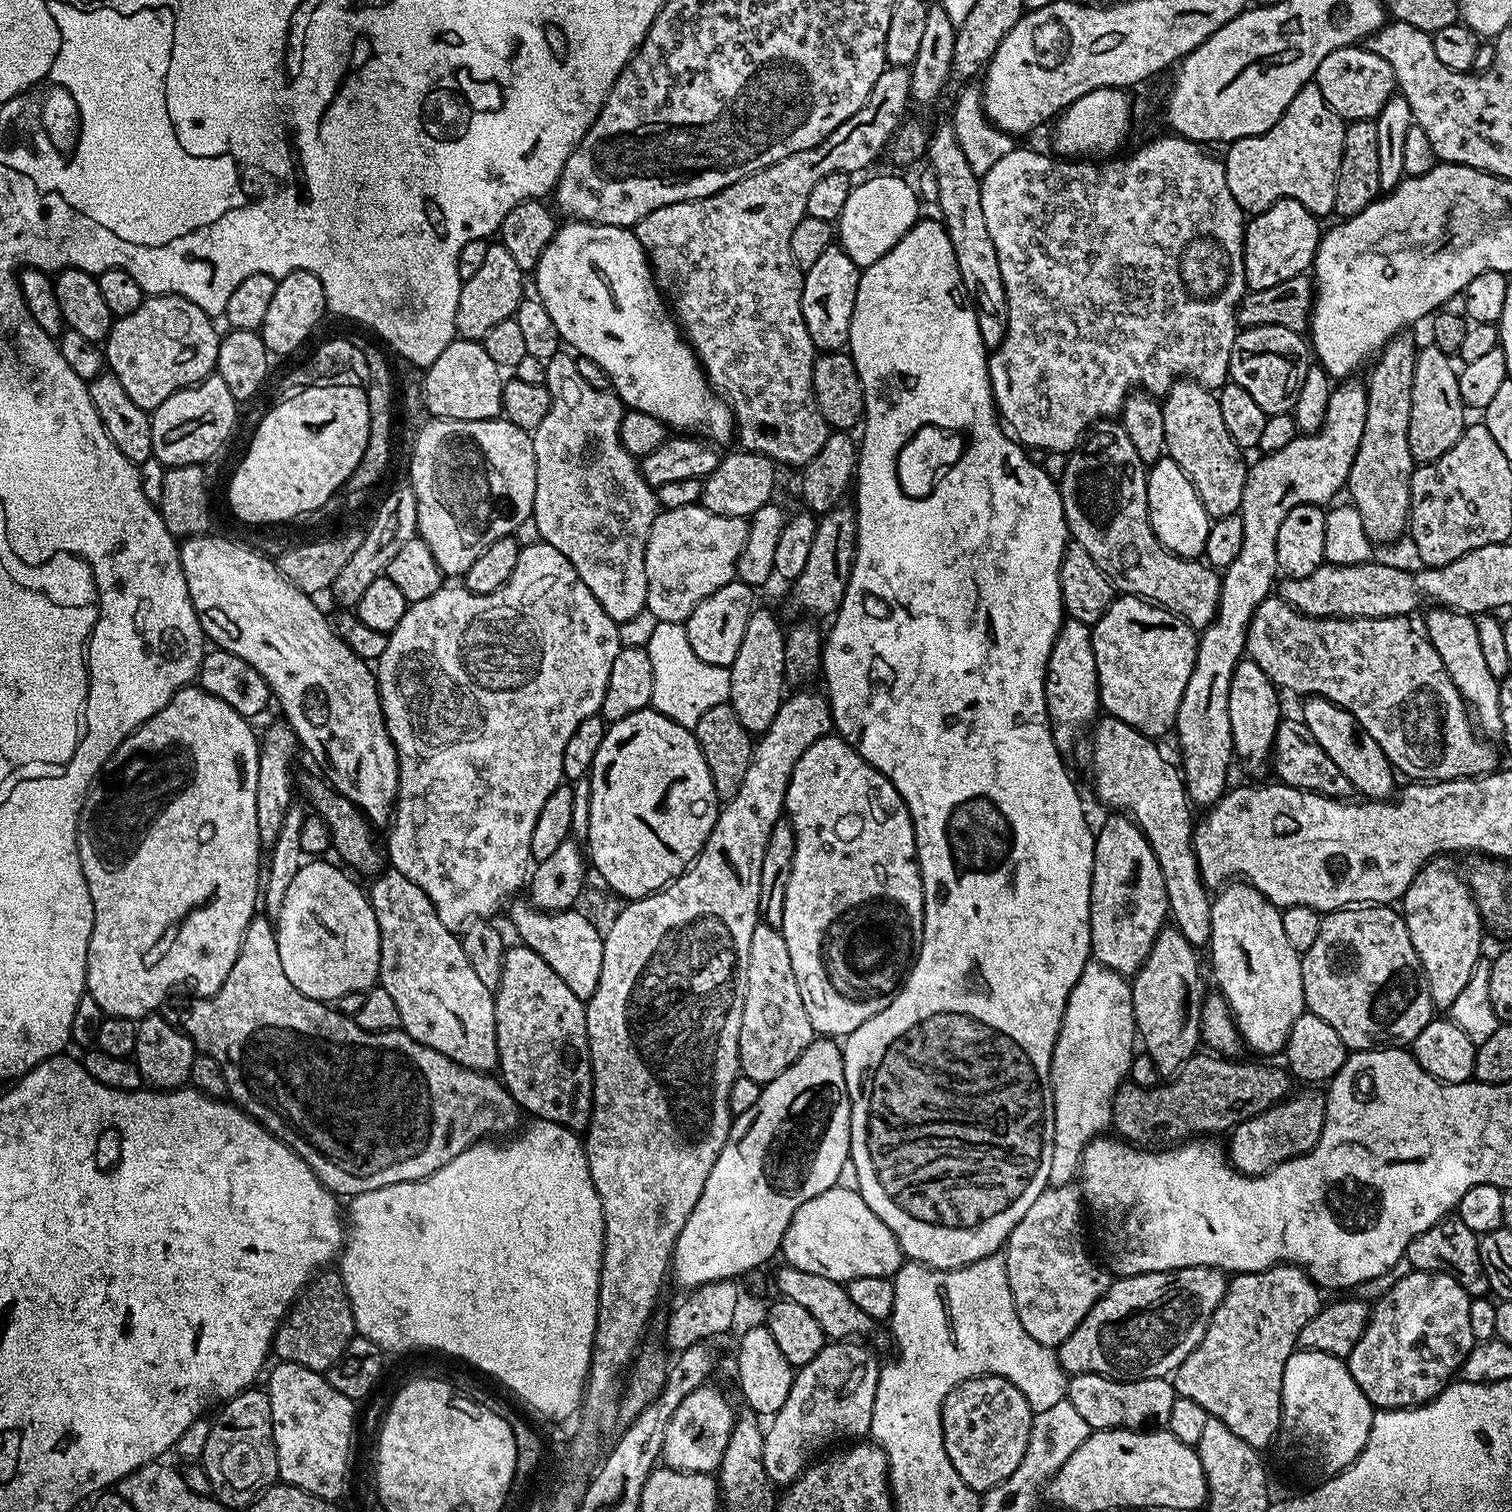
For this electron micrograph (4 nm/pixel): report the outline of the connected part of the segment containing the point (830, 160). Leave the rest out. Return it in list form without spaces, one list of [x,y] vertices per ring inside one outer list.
[[[885,67],[858,114],[846,118],[846,122],[818,146],[760,168],[713,196],[662,206],[634,225],[638,242],[652,265],[657,288],[665,301],[674,306],[675,319],[692,345],[709,384],[723,393],[732,409],[734,436],[737,441],[740,439],[739,447],[743,451],[760,452],[780,466],[803,466],[826,443],[830,429],[818,410],[812,389],[812,363],[816,361],[818,350],[812,345],[810,330],[806,330],[802,318],[804,278],[802,269],[790,254],[790,234],[806,214],[806,198],[810,198],[810,190],[814,190],[816,183],[826,178],[826,174],[855,174],[870,167],[879,158],[880,151],[889,147],[905,119],[908,104],[909,69]]]

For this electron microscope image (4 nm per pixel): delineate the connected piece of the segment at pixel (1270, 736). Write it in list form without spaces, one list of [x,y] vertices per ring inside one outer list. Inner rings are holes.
[[[1243,658],[1237,663],[1230,679],[1229,716],[1230,730],[1233,734],[1233,746],[1235,759],[1241,760],[1248,768],[1260,768],[1269,763],[1276,743],[1276,734],[1280,730],[1280,700],[1278,689],[1272,683],[1262,666],[1258,666],[1253,660]]]

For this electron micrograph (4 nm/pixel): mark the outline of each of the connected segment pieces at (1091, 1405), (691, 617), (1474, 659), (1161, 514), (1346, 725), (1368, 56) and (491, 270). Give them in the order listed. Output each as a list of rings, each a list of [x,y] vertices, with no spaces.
[[[1084,1370],[1081,1376],[1073,1375],[1068,1381],[1068,1399],[1078,1410],[1078,1415],[1084,1419],[1092,1430],[1105,1428],[1127,1428],[1133,1424],[1140,1426],[1144,1419],[1156,1408],[1157,1425],[1167,1425],[1172,1404],[1178,1399],[1173,1381],[1168,1378],[1148,1378],[1143,1381],[1144,1393],[1132,1400],[1132,1408],[1128,1405],[1128,1395],[1131,1394],[1131,1383],[1117,1382],[1107,1376],[1099,1376],[1095,1370]]]
[[[737,578],[726,586],[714,590],[714,594],[706,597],[688,615],[686,621],[688,641],[694,654],[698,654],[702,662],[710,662],[714,666],[726,669],[731,668],[735,656],[738,655],[738,646],[742,646],[742,634],[746,634],[746,622],[754,607],[752,594],[754,588]]]
[[[1449,608],[1435,609],[1426,616],[1425,635],[1438,652],[1438,656],[1442,658],[1456,691],[1463,697],[1473,725],[1485,737],[1499,737],[1504,731],[1500,709],[1500,683],[1497,677],[1490,674],[1486,658],[1483,657],[1481,629],[1478,630],[1475,624],[1477,621],[1465,612]]]
[[[1169,458],[1157,460],[1147,473],[1148,521],[1158,542],[1175,556],[1187,560],[1203,557],[1210,519],[1190,478]]]
[[[1309,696],[1303,703],[1302,723],[1310,730],[1312,741],[1324,751],[1327,763],[1337,768],[1349,785],[1352,783],[1358,791],[1365,792],[1363,795],[1367,799],[1389,799],[1397,787],[1397,777],[1382,746],[1378,746],[1378,742],[1370,738],[1368,731],[1361,728],[1360,723],[1345,708],[1330,703],[1325,696]]]
[[[1367,46],[1339,48],[1326,54],[1326,58],[1322,58],[1318,66],[1314,83],[1318,86],[1318,90],[1322,90],[1322,98],[1326,98],[1330,110],[1345,122],[1375,120],[1387,100],[1397,91],[1394,70],[1390,70],[1390,62],[1386,62],[1386,58],[1378,58],[1378,54],[1374,54]]]
[[[499,242],[489,243],[486,258],[474,278],[463,281],[458,294],[458,310],[456,311],[456,334],[461,340],[483,341],[486,330],[490,326],[498,326],[498,322],[515,317],[521,300],[525,299],[524,280],[526,274],[514,262],[510,250]]]

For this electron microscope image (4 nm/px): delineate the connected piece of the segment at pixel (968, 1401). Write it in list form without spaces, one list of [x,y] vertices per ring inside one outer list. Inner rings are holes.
[[[1004,1374],[964,1380],[946,1394],[942,1409],[944,1442],[954,1450],[952,1465],[968,1488],[983,1494],[1010,1479],[1028,1449],[1033,1415],[1022,1390]]]

